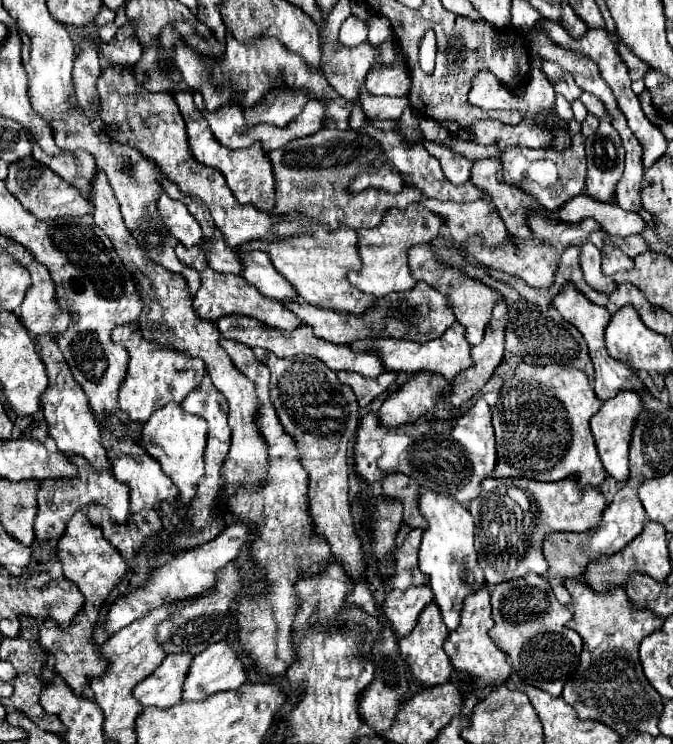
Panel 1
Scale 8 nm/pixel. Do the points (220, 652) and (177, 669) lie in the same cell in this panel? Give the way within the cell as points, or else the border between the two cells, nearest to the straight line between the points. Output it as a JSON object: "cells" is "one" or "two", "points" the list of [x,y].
{"cells":"two","points":[[182,700],[181,691],[183,688],[183,683],[187,678],[187,671],[189,671],[190,664],[194,656]]}

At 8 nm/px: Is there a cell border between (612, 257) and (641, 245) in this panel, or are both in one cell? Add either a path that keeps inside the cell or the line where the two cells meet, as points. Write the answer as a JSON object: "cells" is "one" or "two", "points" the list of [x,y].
{"cells":"two","points":[[609,238],[615,247],[621,249],[623,253],[626,253],[632,260],[634,260]]}

